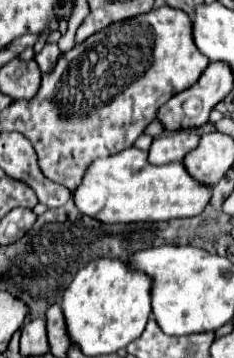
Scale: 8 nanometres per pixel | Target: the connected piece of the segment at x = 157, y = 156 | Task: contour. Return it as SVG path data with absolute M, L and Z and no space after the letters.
M175 131L153 139L149 149L149 163L165 165L171 161L183 161L183 157L199 145L199 135L195 131Z

